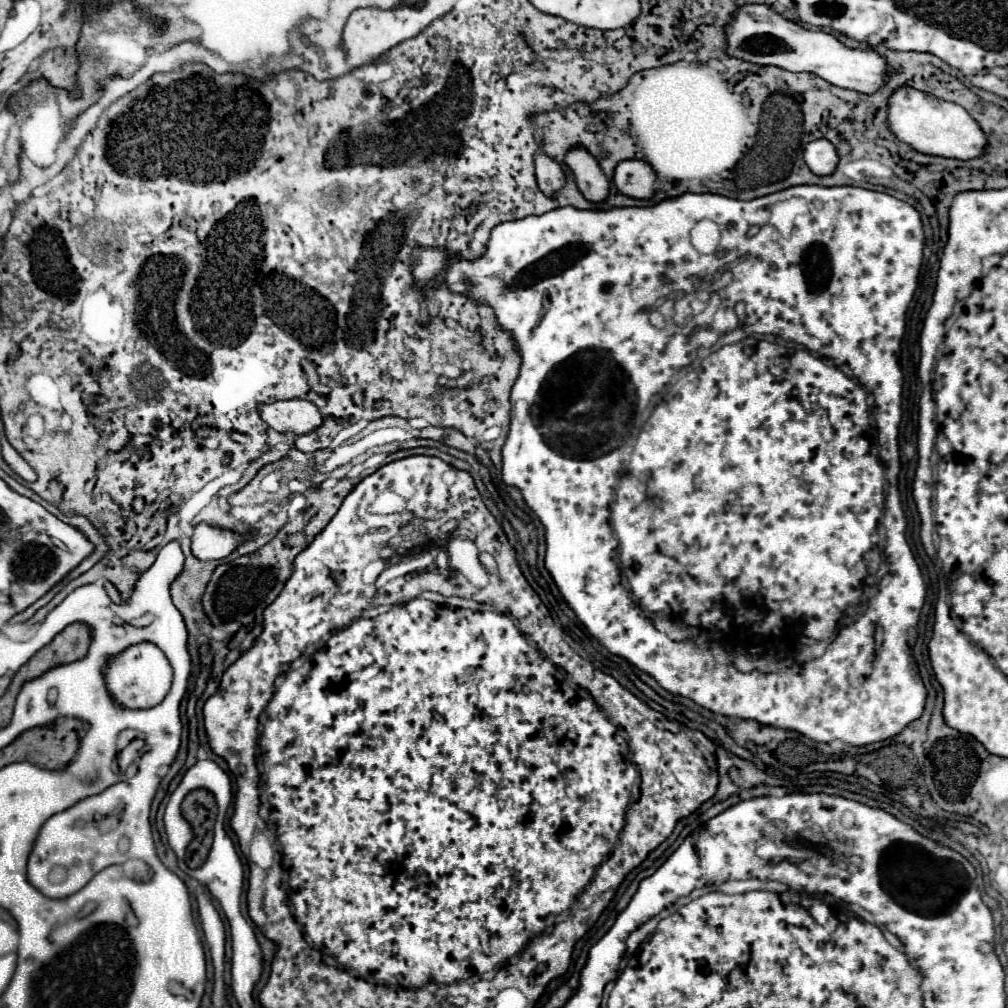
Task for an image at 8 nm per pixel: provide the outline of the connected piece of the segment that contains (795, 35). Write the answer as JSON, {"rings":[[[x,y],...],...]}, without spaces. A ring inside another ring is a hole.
{"rings":[[[762,4],[742,6],[734,16],[734,22],[726,28],[726,34],[730,56],[760,66],[774,64],[788,72],[810,72],[834,86],[848,88],[860,94],[878,92],[890,80],[888,62],[876,50],[848,48],[836,36],[822,30],[806,30],[800,24],[784,18],[770,6]]]}

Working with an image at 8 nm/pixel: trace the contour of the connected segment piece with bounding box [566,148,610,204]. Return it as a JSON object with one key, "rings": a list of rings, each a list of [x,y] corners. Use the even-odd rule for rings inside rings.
{"rings":[[[572,148],[566,154],[566,164],[572,168],[576,176],[576,184],[588,202],[596,204],[608,198],[610,182],[600,170],[594,156],[590,156],[584,148]]]}

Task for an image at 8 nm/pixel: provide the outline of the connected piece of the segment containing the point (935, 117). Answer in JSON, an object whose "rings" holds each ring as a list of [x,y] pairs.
{"rings":[[[898,88],[892,94],[888,122],[892,132],[898,136],[898,140],[930,156],[972,160],[976,156],[982,156],[984,148],[988,146],[988,136],[984,136],[978,122],[962,106],[934,98],[932,94],[914,88]]]}

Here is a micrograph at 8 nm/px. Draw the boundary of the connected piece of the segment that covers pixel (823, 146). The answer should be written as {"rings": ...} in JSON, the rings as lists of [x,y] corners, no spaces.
{"rings":[[[814,140],[804,148],[804,160],[814,174],[826,176],[836,170],[838,154],[828,140]]]}

